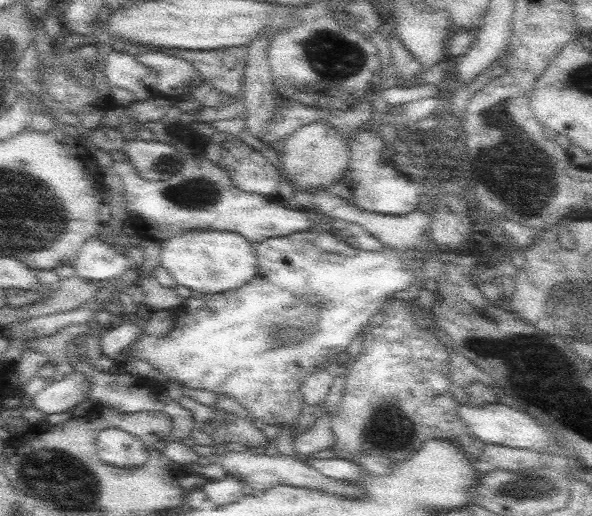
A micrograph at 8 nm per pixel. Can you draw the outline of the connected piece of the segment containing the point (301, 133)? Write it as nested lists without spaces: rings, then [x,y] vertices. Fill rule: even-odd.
[[[327,121],[305,125],[287,138],[285,149],[278,156],[282,163],[281,172],[293,188],[310,192],[329,188],[332,183],[343,180],[344,171],[351,162],[351,140],[343,137]]]

